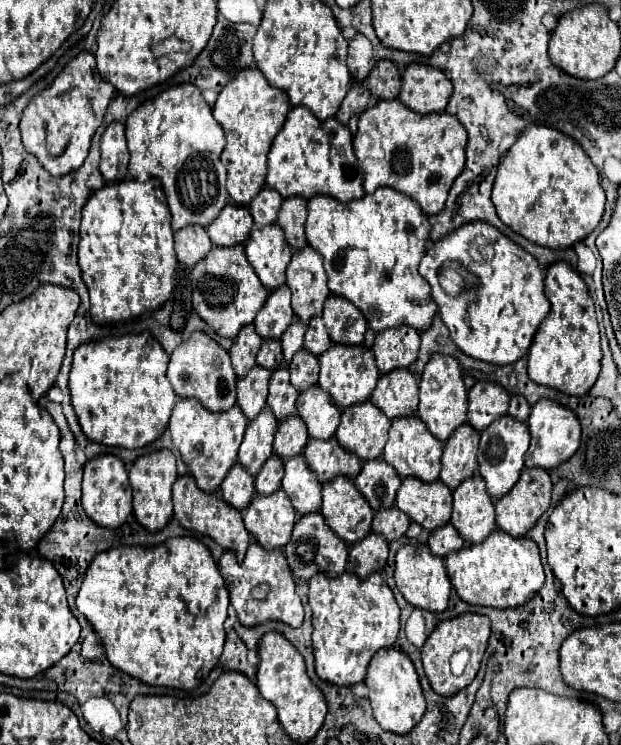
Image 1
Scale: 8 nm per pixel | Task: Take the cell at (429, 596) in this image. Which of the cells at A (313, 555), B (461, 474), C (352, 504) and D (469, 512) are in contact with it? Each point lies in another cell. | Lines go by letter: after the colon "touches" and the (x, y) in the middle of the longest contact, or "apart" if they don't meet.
A: apart
B: apart
C: apart
D: apart

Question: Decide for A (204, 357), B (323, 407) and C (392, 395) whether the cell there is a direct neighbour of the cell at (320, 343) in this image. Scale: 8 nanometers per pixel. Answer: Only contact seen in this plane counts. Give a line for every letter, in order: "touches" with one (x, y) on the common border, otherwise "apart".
A: apart
B: apart
C: apart

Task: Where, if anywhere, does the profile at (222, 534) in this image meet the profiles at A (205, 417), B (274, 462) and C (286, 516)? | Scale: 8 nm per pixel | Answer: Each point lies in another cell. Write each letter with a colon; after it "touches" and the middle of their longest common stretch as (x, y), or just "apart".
A: touches (200, 487)
B: apart
C: touches (245, 526)

